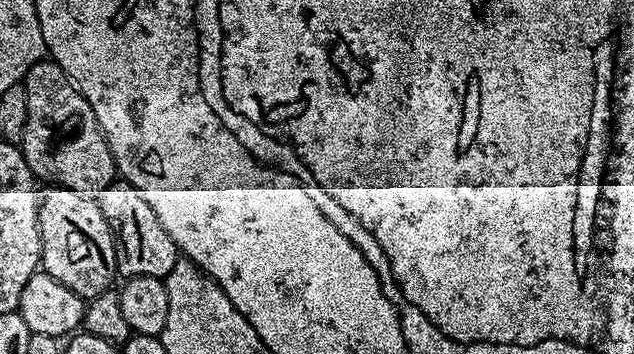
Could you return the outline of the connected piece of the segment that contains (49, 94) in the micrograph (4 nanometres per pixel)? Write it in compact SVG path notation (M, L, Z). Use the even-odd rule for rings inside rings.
M41 61L34 64L29 71L24 74L22 80L22 86L26 89L26 129L24 130L24 142L22 144L22 150L26 157L26 165L30 165L33 175L37 180L43 181L45 184L53 187L65 187L66 189L72 189L74 193L82 193L83 195L91 195L93 197L99 196L102 189L106 189L117 178L118 172L116 170L116 162L114 157L110 153L110 145L106 141L106 137L102 133L102 129L98 125L98 121L94 117L94 109L86 101L86 97L76 87L76 84L69 79L68 74L65 73L55 61Z

